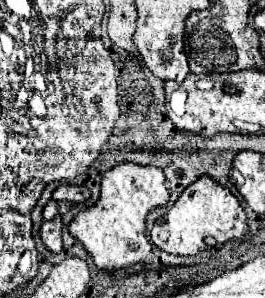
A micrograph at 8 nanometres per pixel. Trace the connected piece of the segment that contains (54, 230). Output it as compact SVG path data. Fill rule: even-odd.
M57 216L51 222L43 222L43 226L41 226L41 240L47 246L47 250L51 250L53 254L61 252L61 248L63 248L63 242L61 242L61 226L63 226L61 216Z

